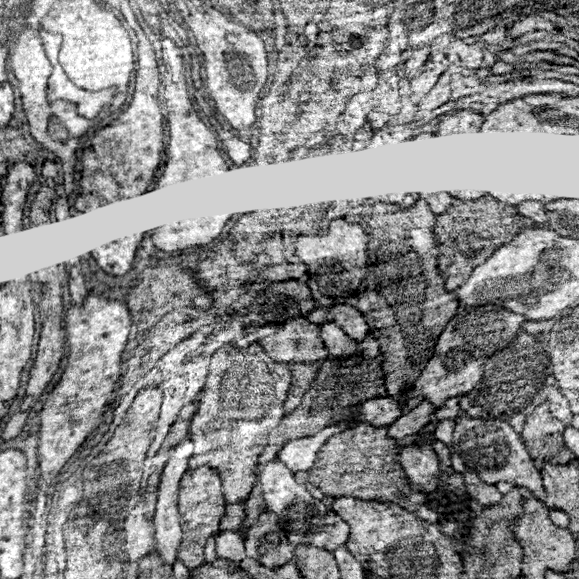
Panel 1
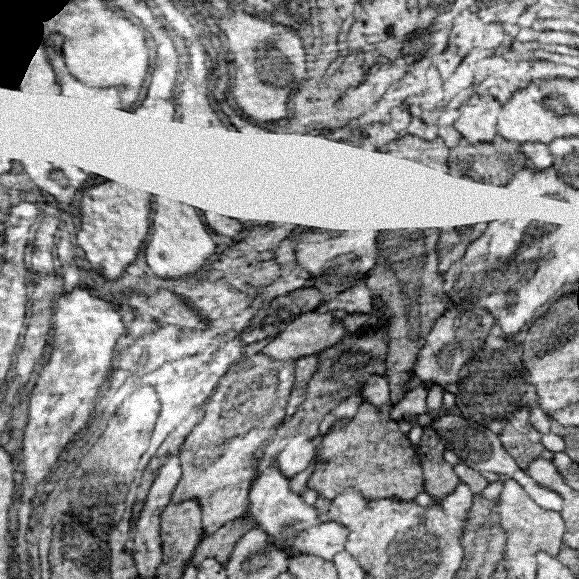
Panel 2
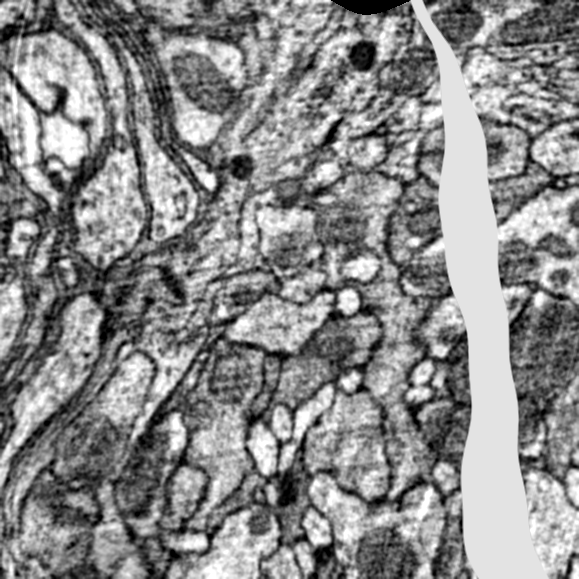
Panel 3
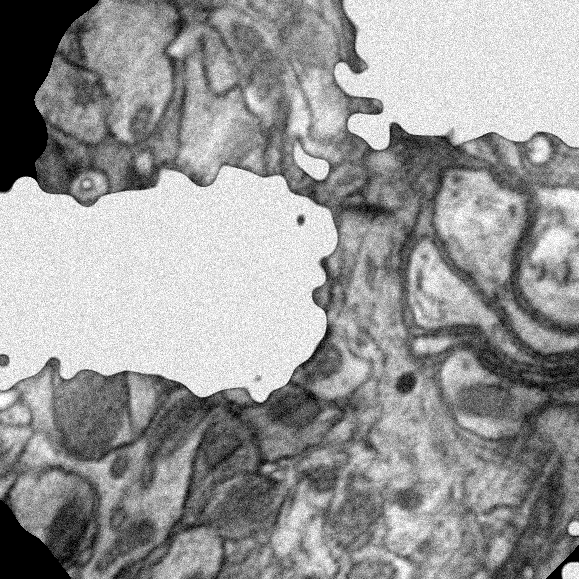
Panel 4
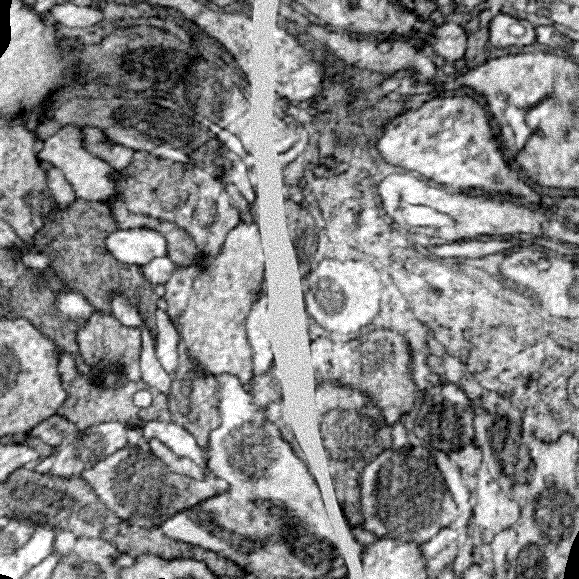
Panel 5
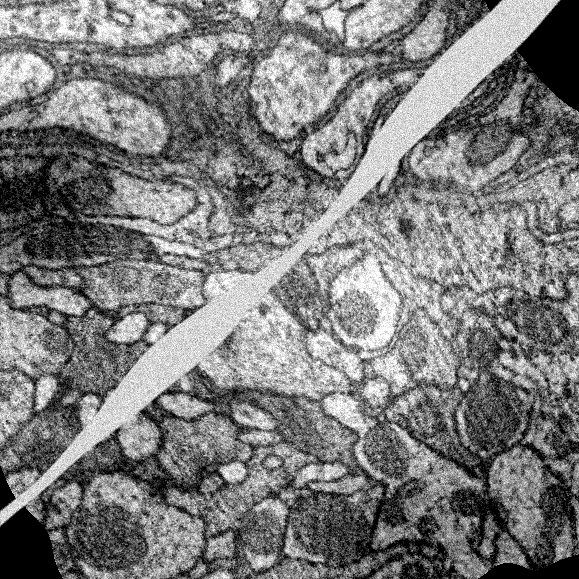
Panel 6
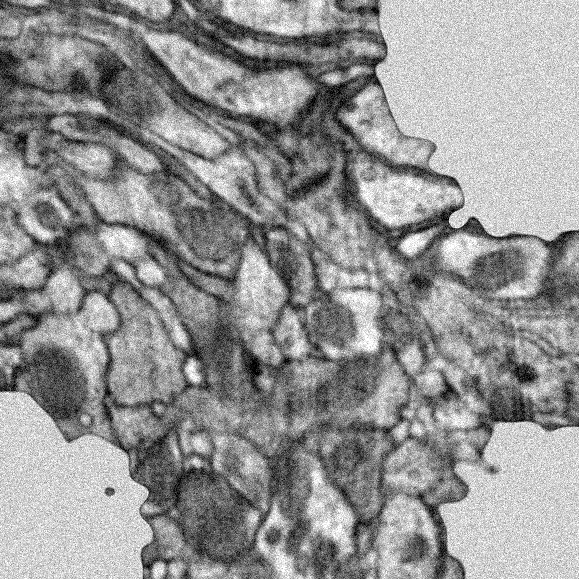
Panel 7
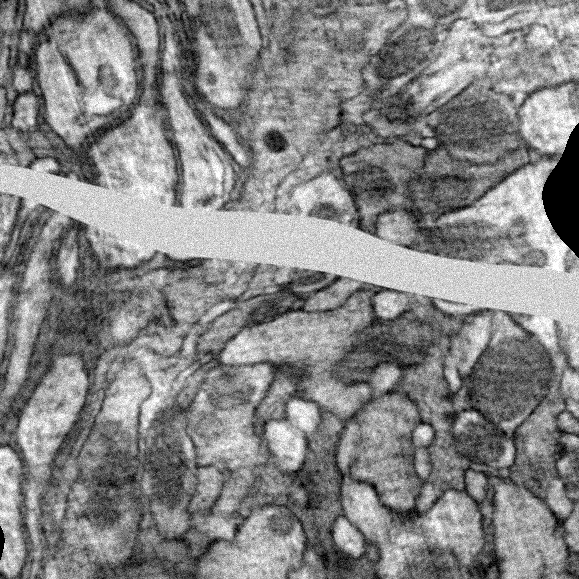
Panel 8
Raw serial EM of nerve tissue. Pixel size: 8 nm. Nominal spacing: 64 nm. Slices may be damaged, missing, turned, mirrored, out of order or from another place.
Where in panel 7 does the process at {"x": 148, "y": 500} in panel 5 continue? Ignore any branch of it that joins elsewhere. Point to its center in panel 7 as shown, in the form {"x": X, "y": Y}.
{"x": 210, "y": 516}

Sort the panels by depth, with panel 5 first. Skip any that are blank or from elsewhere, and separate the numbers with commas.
5, 6, 8, 4, 3, 7, 2, 1

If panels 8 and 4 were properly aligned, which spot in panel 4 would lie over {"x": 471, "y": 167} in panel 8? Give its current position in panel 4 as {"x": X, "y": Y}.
{"x": 219, "y": 474}

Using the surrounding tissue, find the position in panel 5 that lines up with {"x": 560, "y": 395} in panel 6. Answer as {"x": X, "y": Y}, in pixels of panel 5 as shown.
{"x": 479, "y": 528}

